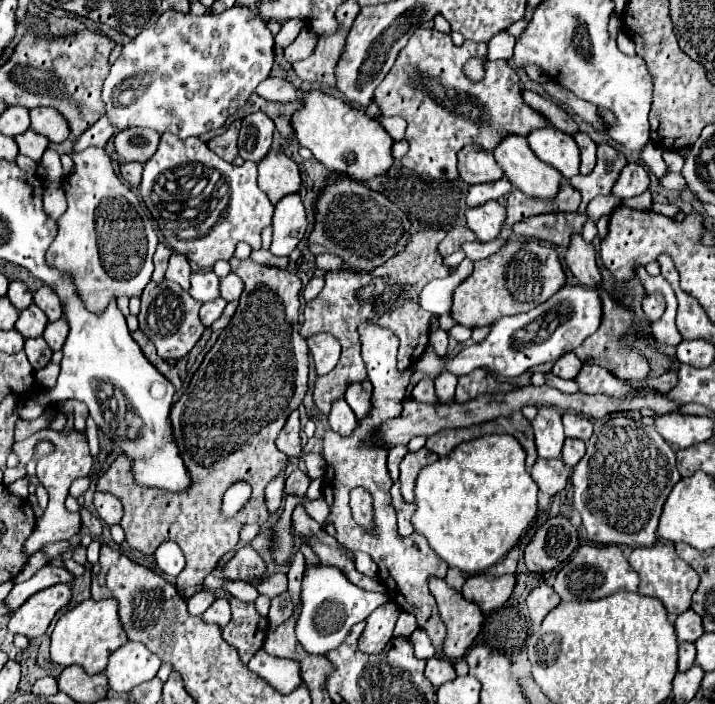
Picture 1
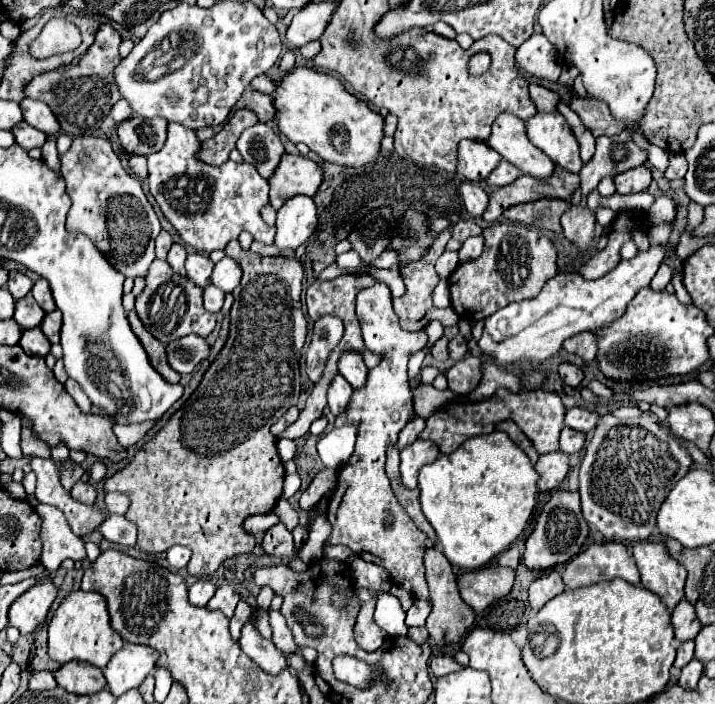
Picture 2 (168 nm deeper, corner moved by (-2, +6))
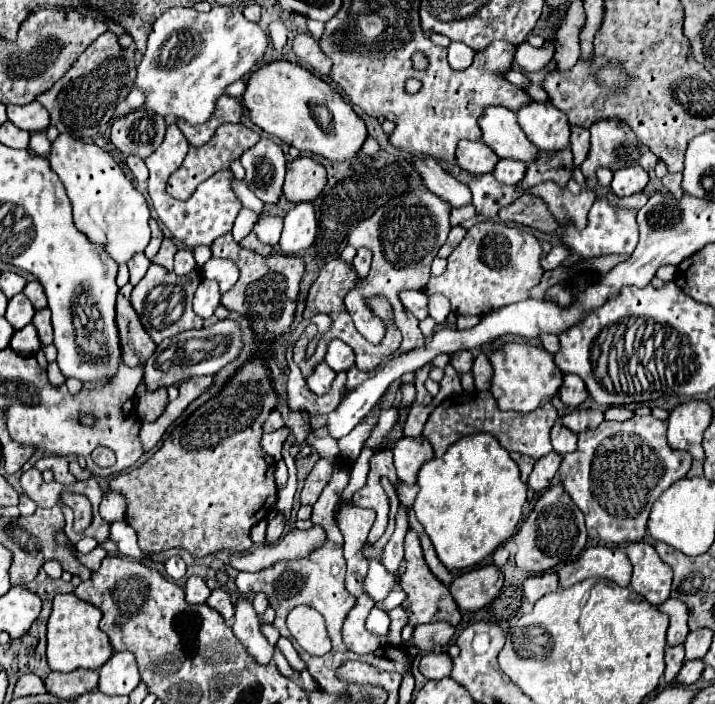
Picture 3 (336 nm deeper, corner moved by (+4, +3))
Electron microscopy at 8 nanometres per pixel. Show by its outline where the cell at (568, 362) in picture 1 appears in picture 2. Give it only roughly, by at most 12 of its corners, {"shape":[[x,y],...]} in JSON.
{"shape":[[560,364],[560,376],[570,388],[584,380],[574,364]]}

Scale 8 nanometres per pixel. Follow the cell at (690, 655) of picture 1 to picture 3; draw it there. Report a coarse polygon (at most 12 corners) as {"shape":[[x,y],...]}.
{"shape":[[684,645],[666,647],[666,683],[684,663]]}

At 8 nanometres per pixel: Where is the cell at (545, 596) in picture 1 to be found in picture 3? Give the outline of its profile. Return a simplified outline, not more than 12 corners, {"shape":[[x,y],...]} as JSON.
{"shape":[[548,571],[524,581],[524,595],[536,603],[558,589],[558,575]]}

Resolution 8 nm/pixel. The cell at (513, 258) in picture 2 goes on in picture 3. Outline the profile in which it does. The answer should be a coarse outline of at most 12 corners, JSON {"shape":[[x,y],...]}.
{"shape":[[470,227],[424,291],[484,317],[530,297],[542,247],[518,227]]}

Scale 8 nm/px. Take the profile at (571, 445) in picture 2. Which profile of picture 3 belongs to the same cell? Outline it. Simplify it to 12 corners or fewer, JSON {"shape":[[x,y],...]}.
{"shape":[[560,421],[552,427],[552,447],[566,455],[576,449],[578,437]]}

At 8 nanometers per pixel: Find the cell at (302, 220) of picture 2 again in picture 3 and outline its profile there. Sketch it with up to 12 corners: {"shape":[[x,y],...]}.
{"shape":[[312,203],[284,217],[280,249],[302,255],[316,239]]}

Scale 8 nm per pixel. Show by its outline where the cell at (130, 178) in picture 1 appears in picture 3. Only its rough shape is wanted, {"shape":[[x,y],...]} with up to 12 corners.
{"shape":[[140,157],[126,159],[136,181],[148,179],[148,169]]}

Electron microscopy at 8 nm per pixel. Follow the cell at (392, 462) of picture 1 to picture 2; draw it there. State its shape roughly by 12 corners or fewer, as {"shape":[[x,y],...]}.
{"shape":[[416,416],[400,432],[396,446],[416,442],[424,430],[424,418]]}

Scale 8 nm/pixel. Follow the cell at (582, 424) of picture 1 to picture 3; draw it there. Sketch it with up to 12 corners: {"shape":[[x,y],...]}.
{"shape":[[574,409],[562,417],[572,433],[596,429],[604,421],[602,411]]}

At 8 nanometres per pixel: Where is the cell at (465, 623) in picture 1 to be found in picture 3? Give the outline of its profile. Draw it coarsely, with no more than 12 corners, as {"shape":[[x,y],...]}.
{"shape":[[408,531],[408,561],[400,587],[410,621],[462,615],[446,585],[428,569],[416,531]]}

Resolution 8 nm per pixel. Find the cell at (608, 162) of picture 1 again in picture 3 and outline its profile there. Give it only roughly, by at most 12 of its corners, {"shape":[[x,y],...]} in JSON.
{"shape":[[618,119],[590,127],[590,153],[580,165],[586,179],[600,167],[640,165],[658,157]]}

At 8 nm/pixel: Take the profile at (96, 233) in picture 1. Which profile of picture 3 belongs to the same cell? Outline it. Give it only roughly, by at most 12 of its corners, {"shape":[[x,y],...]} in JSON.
{"shape":[[52,143],[74,225],[128,263],[150,243],[150,209],[110,153]]}

